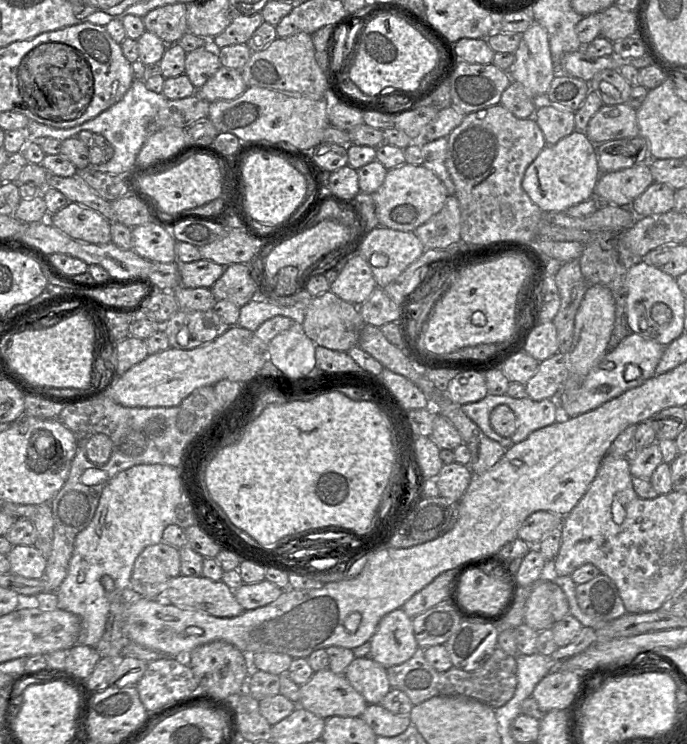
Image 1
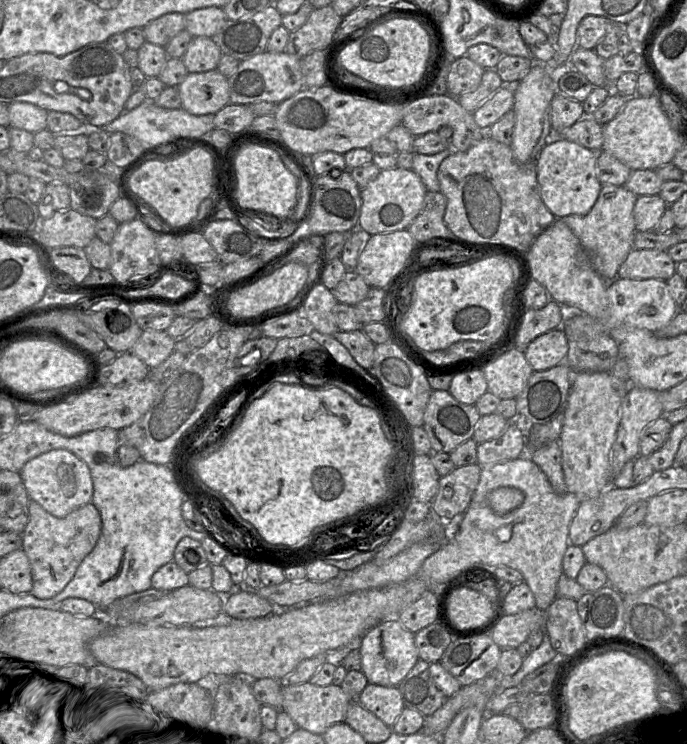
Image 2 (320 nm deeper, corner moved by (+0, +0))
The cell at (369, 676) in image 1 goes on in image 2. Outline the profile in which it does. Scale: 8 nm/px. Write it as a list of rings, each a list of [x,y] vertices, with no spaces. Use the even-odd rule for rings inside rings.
[[[367,683],[355,700],[389,727],[404,708],[401,695],[394,686]]]

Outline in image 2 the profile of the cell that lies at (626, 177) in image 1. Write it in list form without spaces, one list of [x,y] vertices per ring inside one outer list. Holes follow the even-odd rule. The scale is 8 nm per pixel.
[[[603,185],[596,203],[588,214],[560,218],[578,238],[592,266],[605,281],[618,278],[620,266],[634,249],[633,240],[637,232],[634,206],[638,197],[625,186]]]

